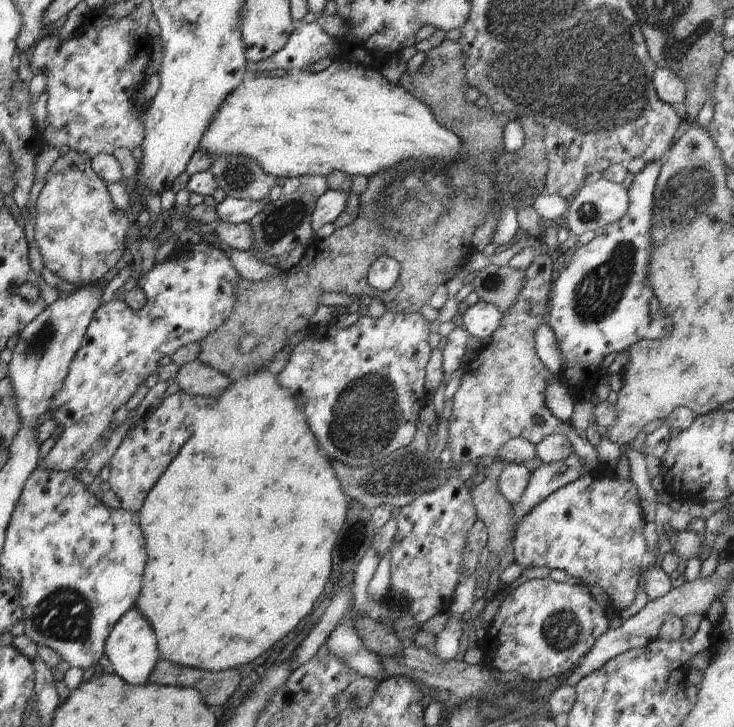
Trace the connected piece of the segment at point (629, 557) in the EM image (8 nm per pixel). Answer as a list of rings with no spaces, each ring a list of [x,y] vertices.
[[[600,464],[595,471],[590,471],[550,496],[544,497],[544,500],[517,522],[512,545],[514,560],[524,568],[560,568],[587,586],[600,586],[608,594],[610,606],[624,610],[636,598],[640,569],[644,567],[648,557],[643,535],[647,522],[640,501],[636,485],[631,479],[618,478],[615,470]]]

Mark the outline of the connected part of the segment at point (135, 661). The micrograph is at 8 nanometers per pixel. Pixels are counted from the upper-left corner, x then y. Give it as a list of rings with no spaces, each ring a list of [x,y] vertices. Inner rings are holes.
[[[136,606],[125,612],[120,620],[117,620],[106,639],[105,654],[114,667],[113,672],[118,673],[126,682],[130,682],[130,684],[150,682],[151,672],[161,659],[161,654],[154,629]]]

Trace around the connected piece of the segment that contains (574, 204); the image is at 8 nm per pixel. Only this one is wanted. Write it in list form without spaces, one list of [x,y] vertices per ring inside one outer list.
[[[601,177],[579,188],[578,195],[570,201],[562,224],[576,236],[588,230],[596,232],[620,220],[626,214],[628,205],[627,189]]]

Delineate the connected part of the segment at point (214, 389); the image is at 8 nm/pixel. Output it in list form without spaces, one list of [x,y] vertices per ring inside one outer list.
[[[198,358],[179,368],[176,383],[182,391],[188,394],[212,396],[219,398],[224,388],[228,387],[232,378],[204,365]]]

